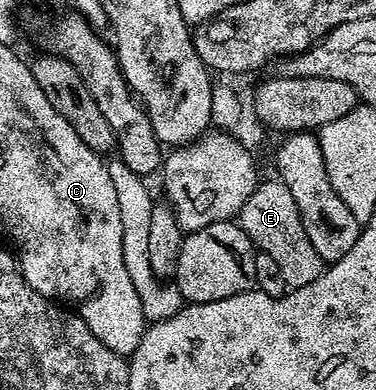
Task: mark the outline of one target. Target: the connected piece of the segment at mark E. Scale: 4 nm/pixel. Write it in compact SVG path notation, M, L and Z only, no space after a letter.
M260 181L253 196L249 196L249 200L245 200L245 204L239 210L237 221L239 227L249 236L256 251L262 257L264 254L279 269L287 288L313 284L313 280L317 280L317 276L323 274L325 263L321 256L317 256L309 236L305 236L305 224L297 212L293 192L289 192L289 188L285 188L283 182Z

